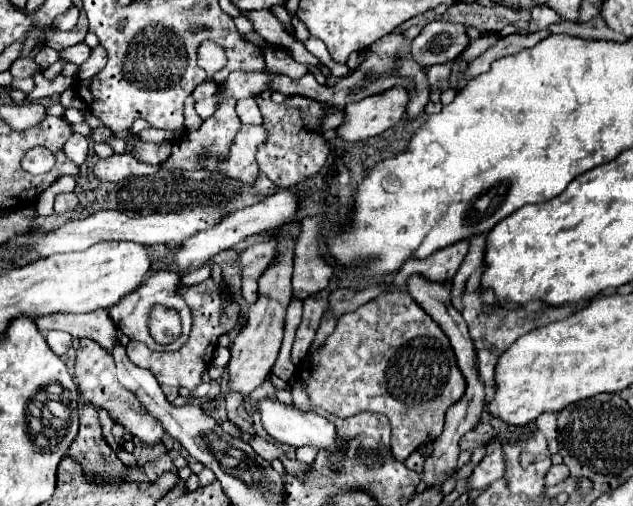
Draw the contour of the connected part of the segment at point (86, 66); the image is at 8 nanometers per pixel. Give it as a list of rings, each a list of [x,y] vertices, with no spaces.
[[[97,46],[91,50],[91,56],[79,66],[79,72],[77,72],[77,78],[79,80],[89,80],[93,78],[99,70],[103,70],[107,64],[107,52],[103,46]]]

